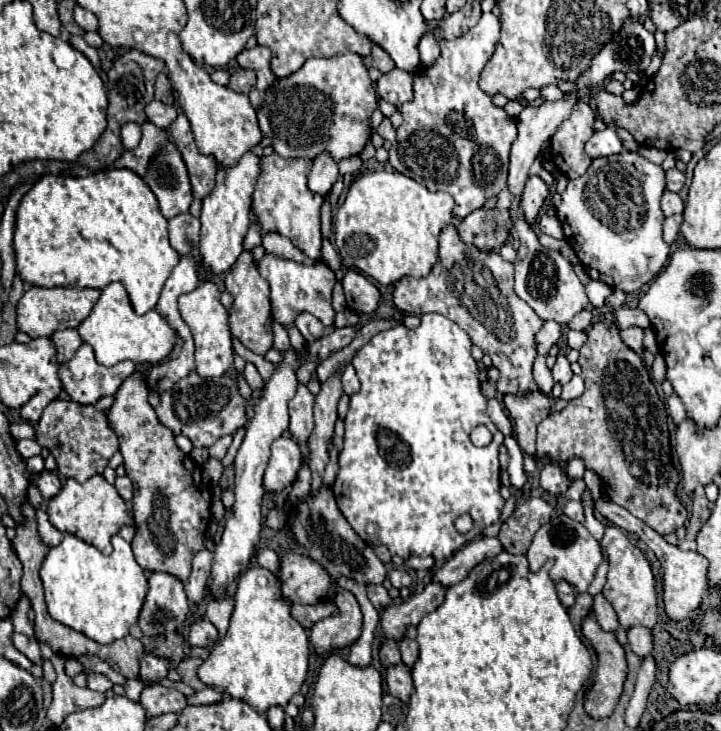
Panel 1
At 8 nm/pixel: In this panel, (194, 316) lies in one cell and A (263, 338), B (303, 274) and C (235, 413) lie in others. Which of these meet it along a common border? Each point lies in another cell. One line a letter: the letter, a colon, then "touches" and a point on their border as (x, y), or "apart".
A: touches (229, 325)
B: apart
C: touches (210, 376)

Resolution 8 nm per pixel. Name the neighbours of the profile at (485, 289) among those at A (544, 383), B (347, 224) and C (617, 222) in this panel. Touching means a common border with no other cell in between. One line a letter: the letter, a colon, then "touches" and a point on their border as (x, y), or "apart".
A: touches (533, 375)
B: touches (437, 250)
C: apart

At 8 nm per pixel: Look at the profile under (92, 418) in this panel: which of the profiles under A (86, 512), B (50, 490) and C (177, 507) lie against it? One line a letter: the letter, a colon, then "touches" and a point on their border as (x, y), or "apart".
A: touches (83, 481)
B: touches (59, 475)
C: touches (113, 430)

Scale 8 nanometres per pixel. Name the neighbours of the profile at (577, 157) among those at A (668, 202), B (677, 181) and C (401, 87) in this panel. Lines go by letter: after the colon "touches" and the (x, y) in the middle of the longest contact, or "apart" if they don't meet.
A: apart
B: apart
C: apart

